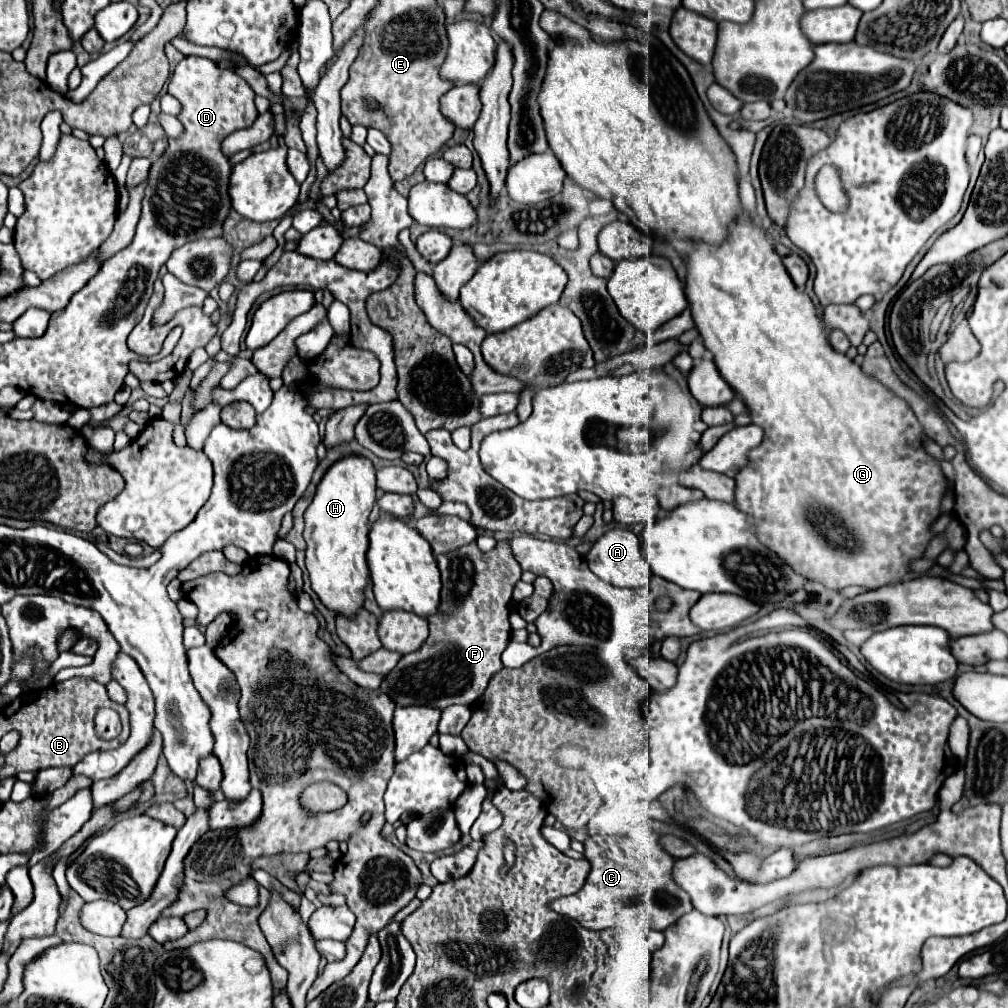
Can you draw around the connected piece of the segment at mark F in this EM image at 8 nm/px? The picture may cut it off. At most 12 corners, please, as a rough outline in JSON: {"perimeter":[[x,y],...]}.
{"perimeter":[[509,544],[437,556],[425,644],[383,676],[397,706],[473,704],[503,668]]}

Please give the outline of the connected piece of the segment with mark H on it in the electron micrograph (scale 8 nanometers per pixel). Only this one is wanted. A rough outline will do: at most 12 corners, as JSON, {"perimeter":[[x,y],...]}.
{"perimeter":[[333,462],[305,510],[311,588],[363,606],[375,466]]}

